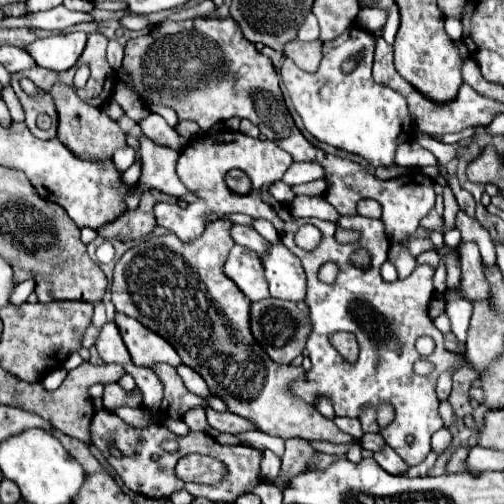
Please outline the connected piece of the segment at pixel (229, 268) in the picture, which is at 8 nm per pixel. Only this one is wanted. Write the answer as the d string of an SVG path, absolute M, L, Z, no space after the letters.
M235 246L225 262L225 274L251 302L269 298L269 288L265 288L265 268L261 268L261 258L253 250Z

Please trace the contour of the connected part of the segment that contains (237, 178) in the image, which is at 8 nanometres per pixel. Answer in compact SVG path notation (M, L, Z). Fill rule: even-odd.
M231 170L227 174L227 186L237 194L247 194L251 190L251 180L243 170Z

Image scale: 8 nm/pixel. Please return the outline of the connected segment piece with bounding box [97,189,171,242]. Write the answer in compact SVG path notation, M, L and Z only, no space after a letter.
M147 190L141 198L141 204L133 212L125 212L125 214L117 216L117 220L113 220L113 224L105 224L105 228L97 230L97 234L105 240L117 238L121 242L139 240L141 236L151 234L157 228L157 220L155 220L155 212L153 212L157 202L171 202L171 198L159 190Z

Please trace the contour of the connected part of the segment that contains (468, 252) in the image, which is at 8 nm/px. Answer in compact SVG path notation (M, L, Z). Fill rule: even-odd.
M475 242L461 244L461 284L455 290L445 290L445 300L489 300L489 282L485 280L479 246Z

